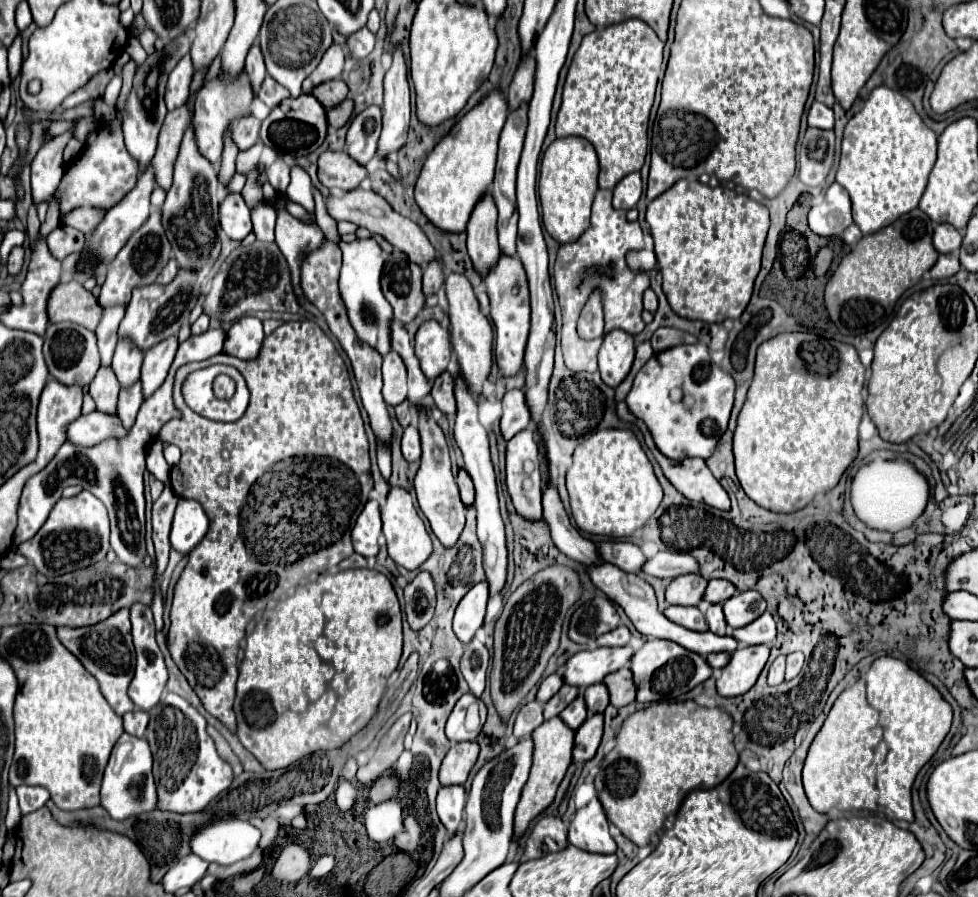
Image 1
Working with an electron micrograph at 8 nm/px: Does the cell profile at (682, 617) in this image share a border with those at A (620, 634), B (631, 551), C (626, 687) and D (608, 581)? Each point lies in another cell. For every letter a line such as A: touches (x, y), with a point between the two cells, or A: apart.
A: apart
B: apart
C: apart
D: touches (682, 625)

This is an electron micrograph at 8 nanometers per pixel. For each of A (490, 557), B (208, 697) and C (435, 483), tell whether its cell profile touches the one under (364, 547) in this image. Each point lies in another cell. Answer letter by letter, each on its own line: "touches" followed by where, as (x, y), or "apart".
A: apart
B: touches (354, 525)
C: apart

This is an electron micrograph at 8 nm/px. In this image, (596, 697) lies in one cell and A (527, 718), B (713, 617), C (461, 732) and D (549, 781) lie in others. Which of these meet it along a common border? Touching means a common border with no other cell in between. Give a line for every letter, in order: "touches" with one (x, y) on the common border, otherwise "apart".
A: apart
B: apart
C: apart
D: apart

